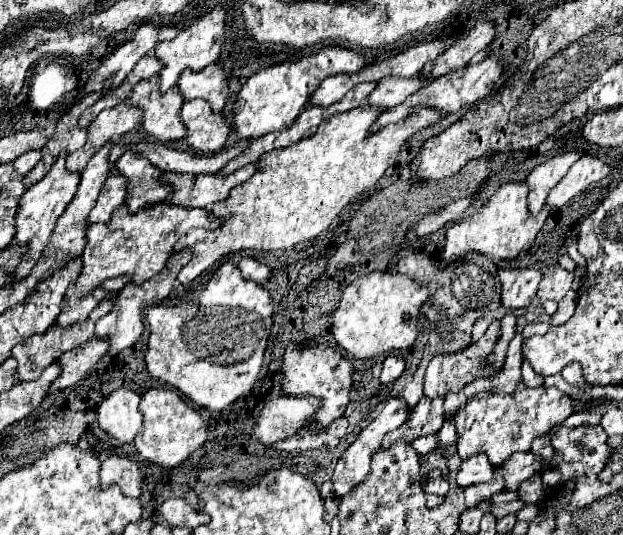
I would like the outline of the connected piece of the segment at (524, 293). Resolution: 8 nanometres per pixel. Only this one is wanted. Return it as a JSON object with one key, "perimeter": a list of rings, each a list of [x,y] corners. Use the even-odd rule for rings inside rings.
{"perimeter":[[[534,268],[500,269],[497,272],[502,282],[502,306],[526,308],[538,292],[542,272]]]}

